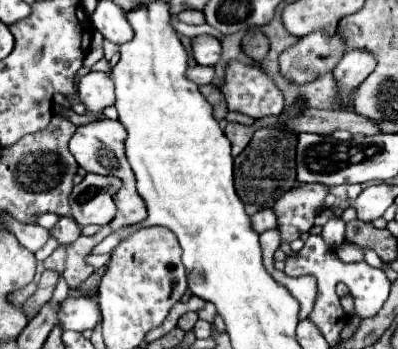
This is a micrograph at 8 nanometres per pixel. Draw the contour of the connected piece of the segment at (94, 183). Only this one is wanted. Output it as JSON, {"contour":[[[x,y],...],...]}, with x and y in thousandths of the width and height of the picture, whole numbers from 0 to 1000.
{"contour":[[[219,496],[178,553],[178,622],[209,650],[224,639],[269,645],[294,616],[294,587],[284,559],[304,542],[294,507],[264,507],[244,496]]]}

